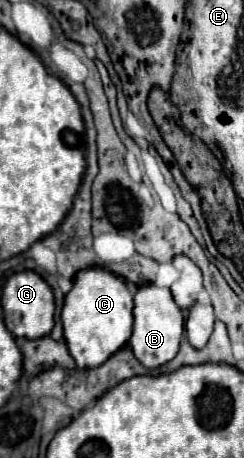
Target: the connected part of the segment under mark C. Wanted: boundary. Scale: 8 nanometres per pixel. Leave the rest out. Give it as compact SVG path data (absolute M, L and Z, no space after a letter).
M101 267L81 269L73 277L73 287L65 295L61 321L69 353L73 355L77 367L97 367L129 341L133 327L131 309L133 295L123 277Z

